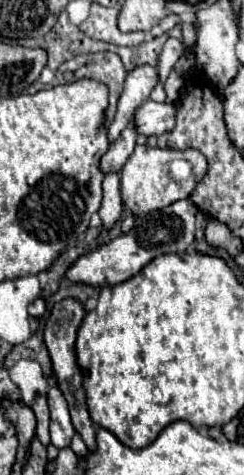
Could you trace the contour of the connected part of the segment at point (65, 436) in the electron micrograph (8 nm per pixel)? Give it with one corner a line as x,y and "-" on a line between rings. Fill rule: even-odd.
57,384
51,386
47,400
49,400
49,410
51,410
51,444
55,448
69,448
75,436
75,428
69,418
67,402
63,394
59,392

